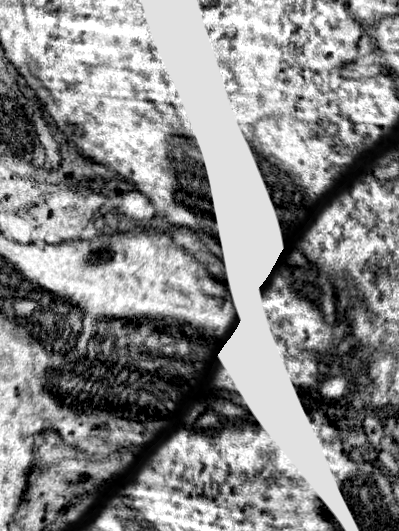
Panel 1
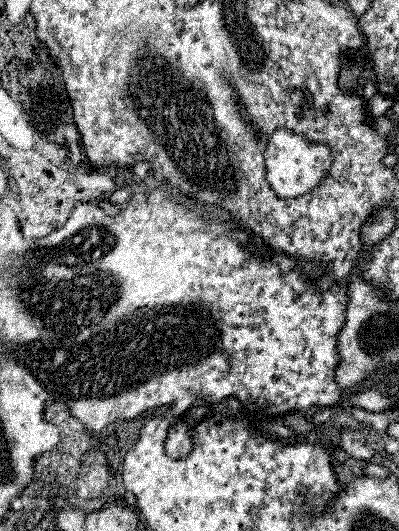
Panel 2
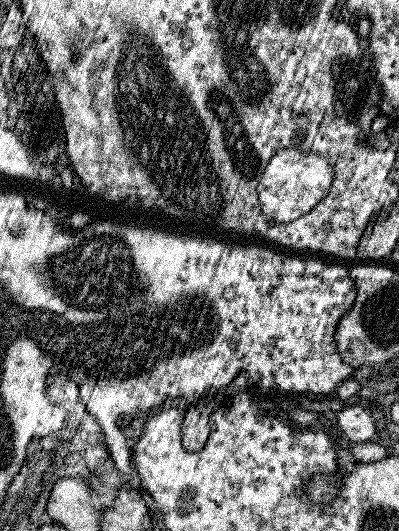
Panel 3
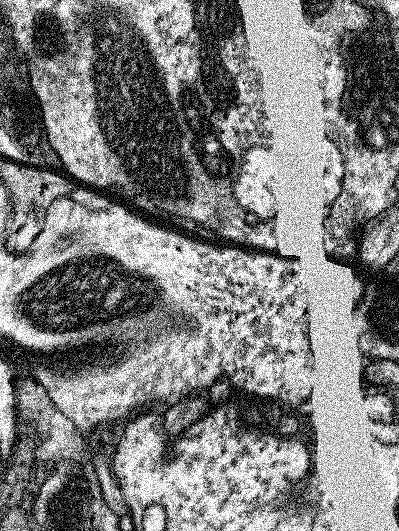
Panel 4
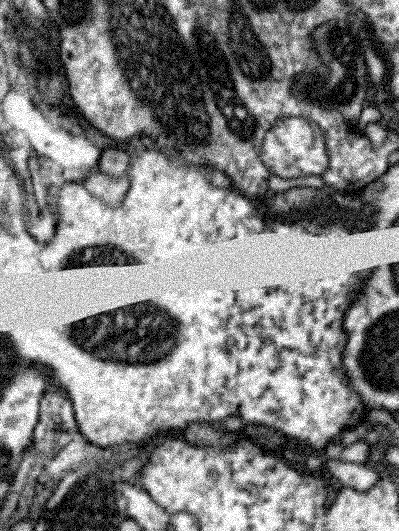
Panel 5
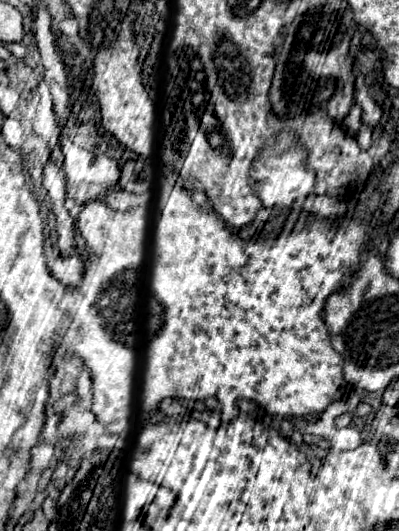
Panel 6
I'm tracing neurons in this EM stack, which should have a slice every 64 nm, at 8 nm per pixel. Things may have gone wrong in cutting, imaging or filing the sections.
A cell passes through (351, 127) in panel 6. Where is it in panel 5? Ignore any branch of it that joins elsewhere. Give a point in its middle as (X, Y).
(371, 114)

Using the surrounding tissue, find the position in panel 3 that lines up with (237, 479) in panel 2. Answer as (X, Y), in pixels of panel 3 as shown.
(246, 462)

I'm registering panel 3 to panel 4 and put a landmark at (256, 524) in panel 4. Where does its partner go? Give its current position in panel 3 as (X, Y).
(280, 507)

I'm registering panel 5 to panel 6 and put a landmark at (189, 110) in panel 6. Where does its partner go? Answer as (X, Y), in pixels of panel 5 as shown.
(204, 87)

